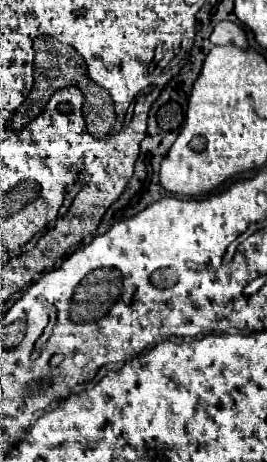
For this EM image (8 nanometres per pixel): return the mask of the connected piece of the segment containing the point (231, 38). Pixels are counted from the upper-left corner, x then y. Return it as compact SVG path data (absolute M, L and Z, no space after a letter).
M220 21L214 27L212 35L210 35L210 43L212 45L228 45L228 43L234 43L234 45L238 45L242 49L248 49L244 31L236 23L232 23L232 21Z

